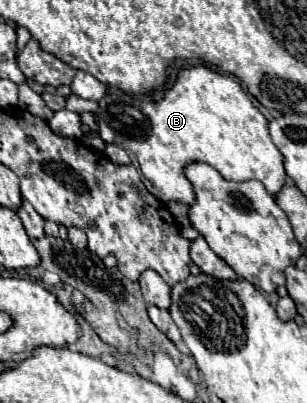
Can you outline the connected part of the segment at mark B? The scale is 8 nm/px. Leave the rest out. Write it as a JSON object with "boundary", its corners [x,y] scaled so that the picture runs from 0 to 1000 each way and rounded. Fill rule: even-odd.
{"boundary":[[[661,159],[583,174],[570,208],[537,223],[518,253],[459,253],[453,243],[433,243],[414,228],[362,223],[322,248],[309,293],[322,303],[322,337],[349,357],[368,352],[414,372],[427,407],[459,432],[459,452],[472,457],[485,481],[524,501],[550,501],[550,496],[577,496],[596,506],[629,501],[629,467],[616,462],[616,447],[596,437],[596,412],[616,402],[674,402],[694,417],[707,417],[707,427],[733,447],[759,447],[759,452],[837,442],[889,486],[928,457],[922,387],[883,352],[870,323],[870,293],[824,263],[818,243],[779,213],[779,203]]]}

